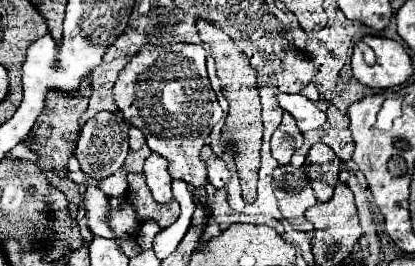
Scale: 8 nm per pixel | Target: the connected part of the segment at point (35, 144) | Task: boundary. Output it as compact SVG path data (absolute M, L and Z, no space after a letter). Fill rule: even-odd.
M80 83L80 87L72 93L60 93L58 89L52 89L48 91L46 95L46 103L44 103L44 111L42 115L38 117L38 121L34 123L30 135L28 135L28 141L24 141L32 151L36 151L40 155L40 163L38 167L44 169L46 177L50 177L50 185L54 185L56 189L60 189L68 201L70 201L70 217L74 219L76 213L78 213L78 205L80 205L80 191L78 191L78 185L62 175L66 175L66 163L68 159L72 157L74 153L74 147L76 147L76 139L78 139L78 119L80 115L86 111L88 107L88 97L92 93L92 87L90 83ZM72 95L80 95L80 99L72 99Z

